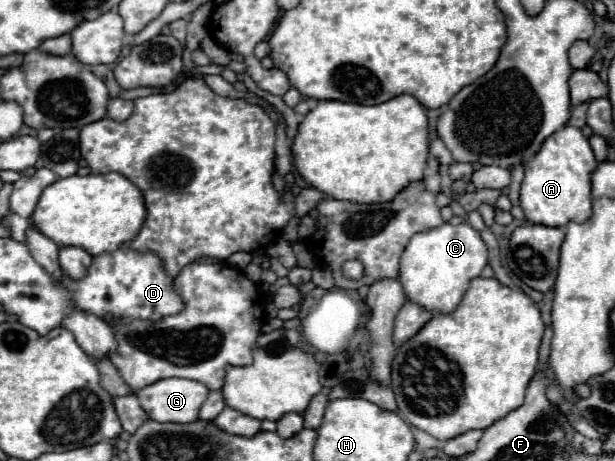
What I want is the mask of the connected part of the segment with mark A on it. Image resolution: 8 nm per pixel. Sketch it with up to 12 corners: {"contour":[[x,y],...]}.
{"contour":[[564,126],[526,162],[520,206],[544,226],[586,222],[598,162]]}

